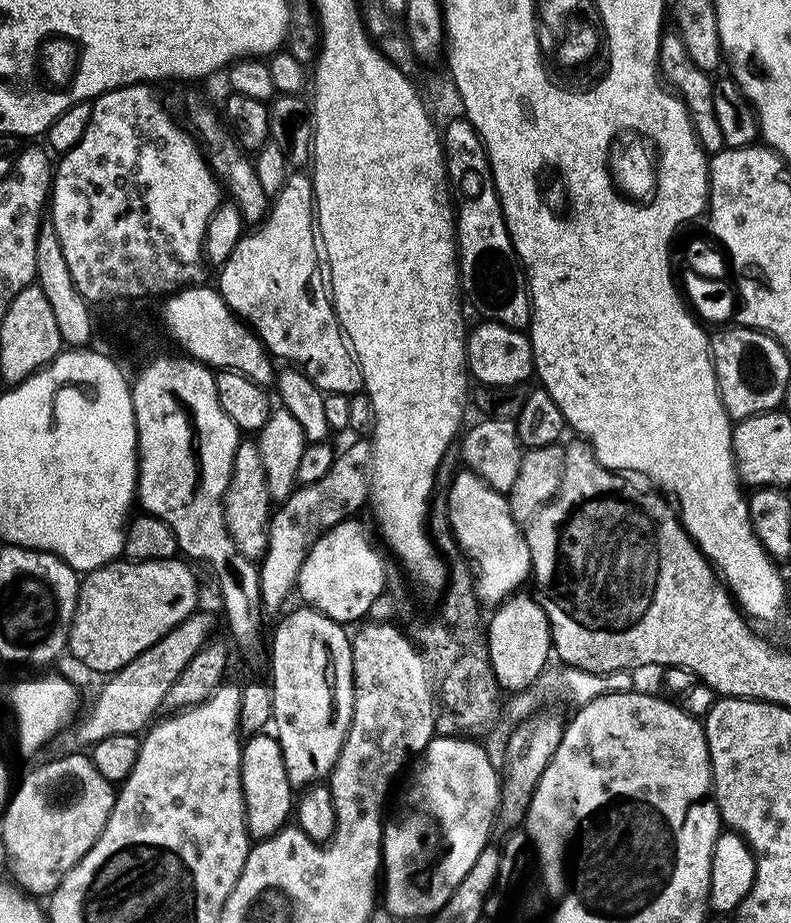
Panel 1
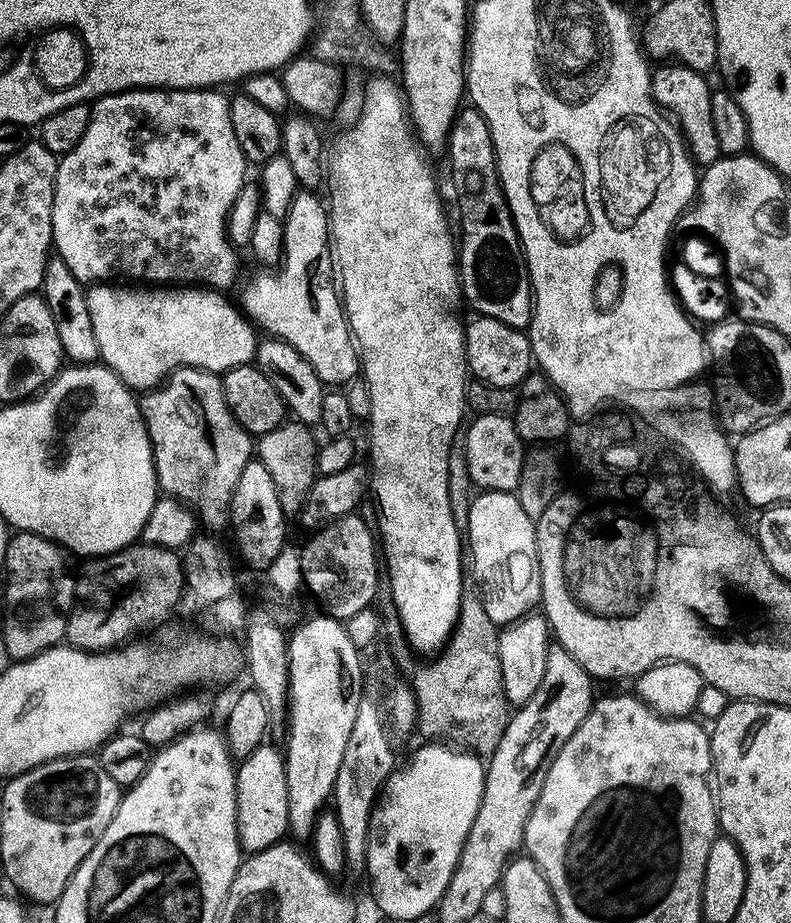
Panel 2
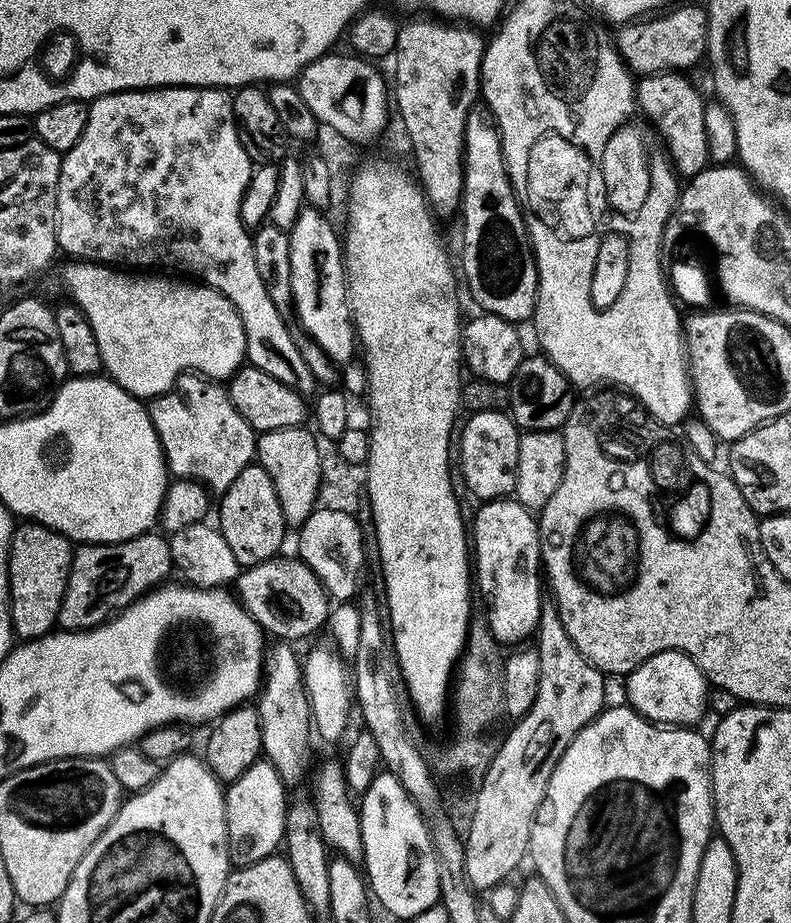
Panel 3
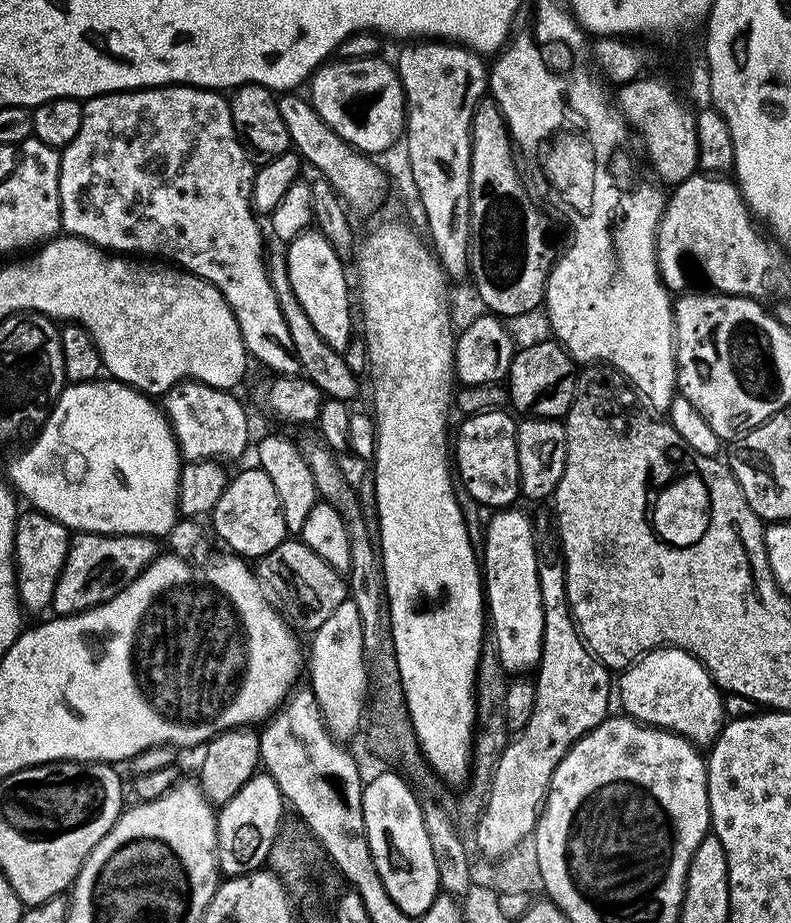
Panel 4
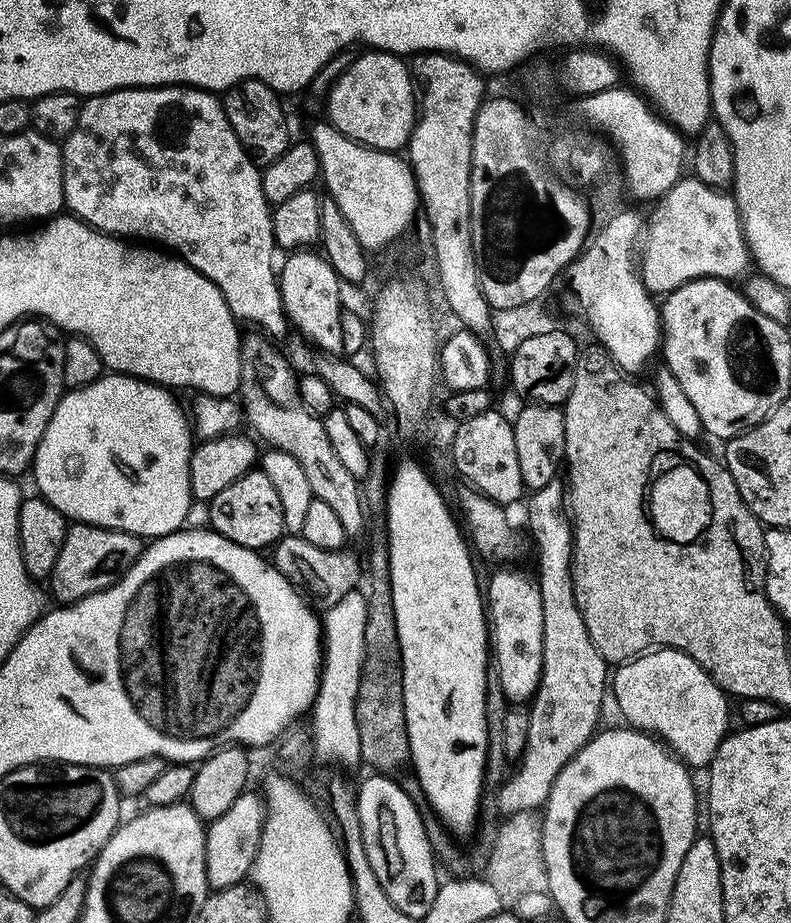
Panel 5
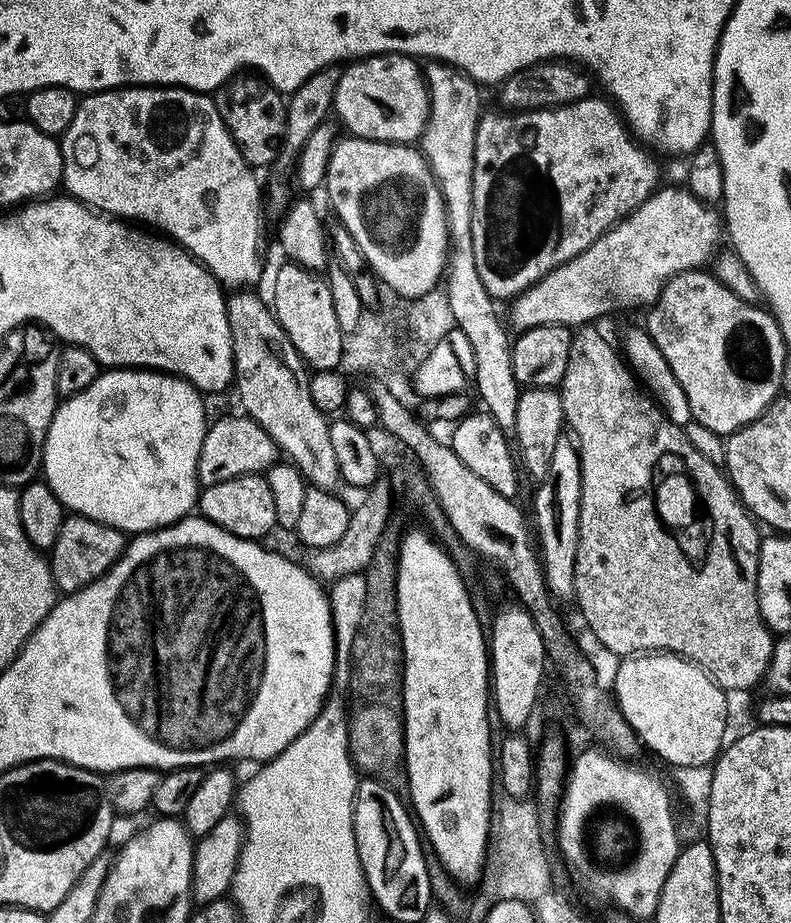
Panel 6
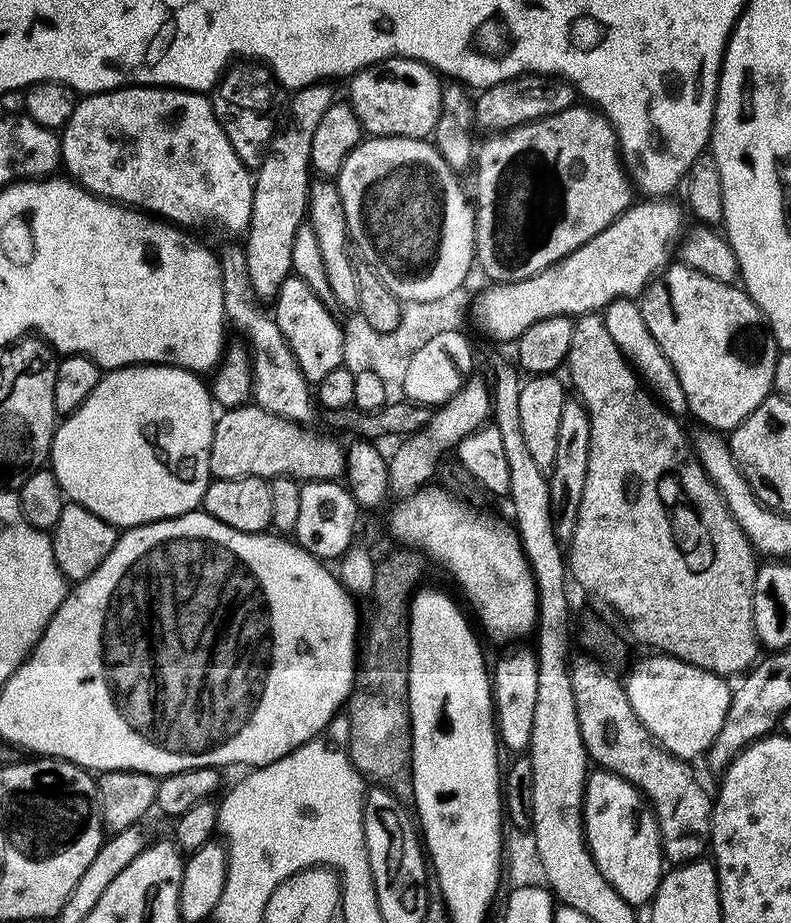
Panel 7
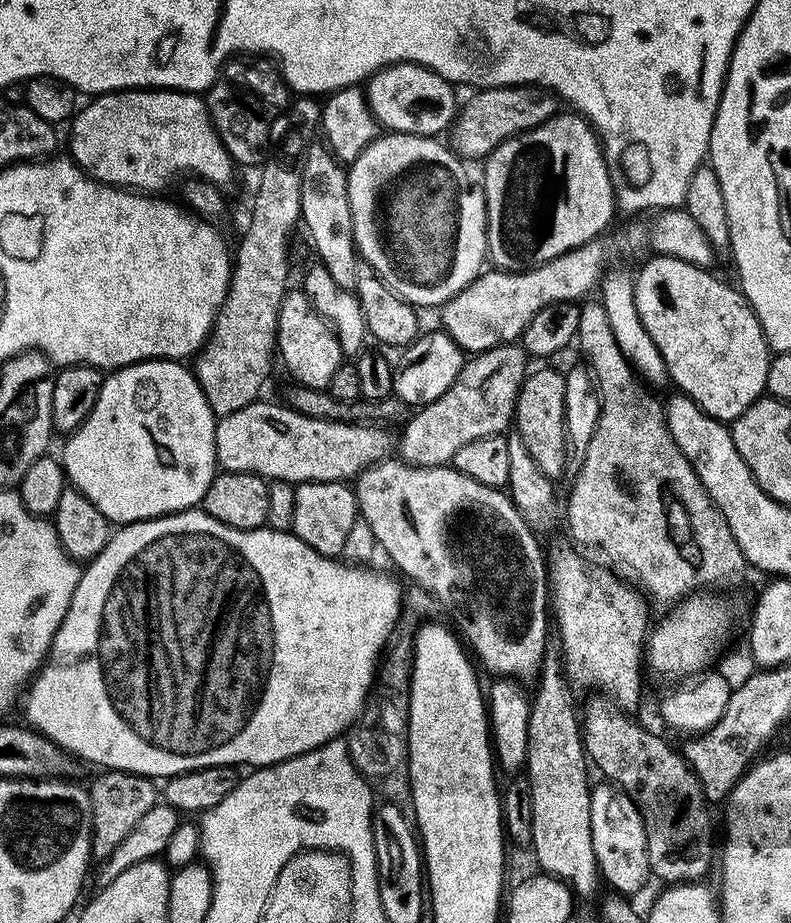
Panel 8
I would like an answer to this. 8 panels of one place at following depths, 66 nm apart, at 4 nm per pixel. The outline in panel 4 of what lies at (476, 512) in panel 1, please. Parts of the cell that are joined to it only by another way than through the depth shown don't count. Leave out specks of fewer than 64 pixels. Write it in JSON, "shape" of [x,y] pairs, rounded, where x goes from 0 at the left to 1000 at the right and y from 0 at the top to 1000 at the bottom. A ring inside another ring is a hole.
{"shape":[[[627,553],[617,563],[609,594],[609,636],[614,647],[614,667],[619,673],[619,693],[637,727],[642,730],[668,730],[683,718],[685,709],[685,639],[680,635],[680,609],[678,581],[673,568],[654,553]]]}

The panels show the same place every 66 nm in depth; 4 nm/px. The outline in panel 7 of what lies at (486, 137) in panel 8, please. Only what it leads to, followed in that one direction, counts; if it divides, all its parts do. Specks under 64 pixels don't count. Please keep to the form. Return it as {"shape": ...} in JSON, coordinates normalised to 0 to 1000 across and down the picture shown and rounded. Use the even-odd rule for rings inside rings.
{"shape":[[[664,80],[651,87],[636,87],[623,95],[613,95],[599,108],[599,134],[603,140],[613,139],[613,144],[642,143],[661,134],[705,124],[729,112],[731,101],[716,87],[686,80]]]}

